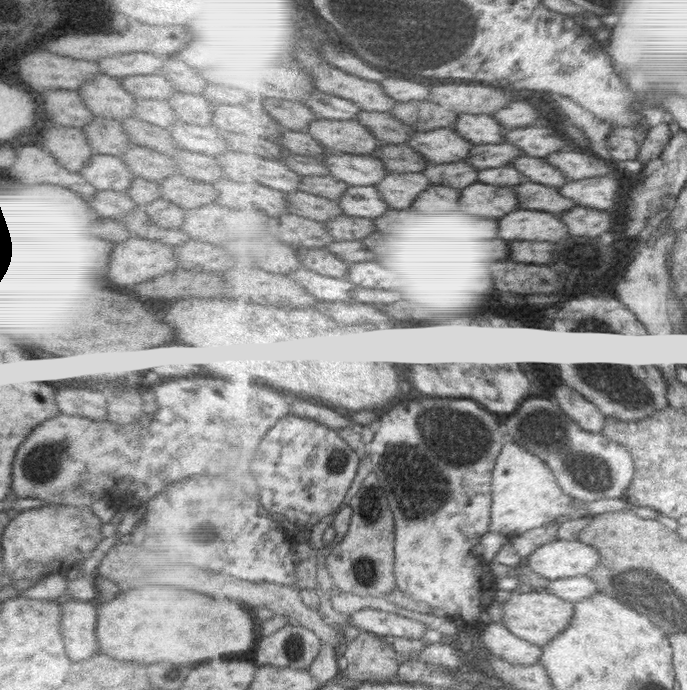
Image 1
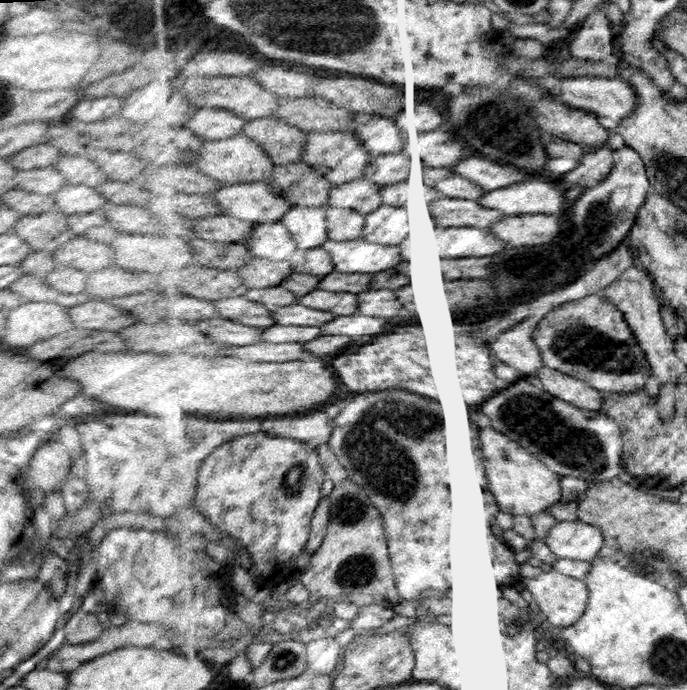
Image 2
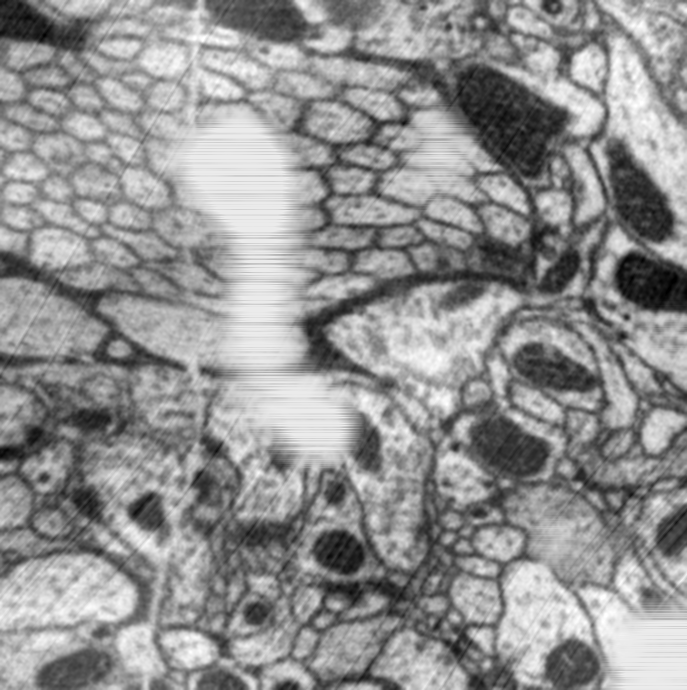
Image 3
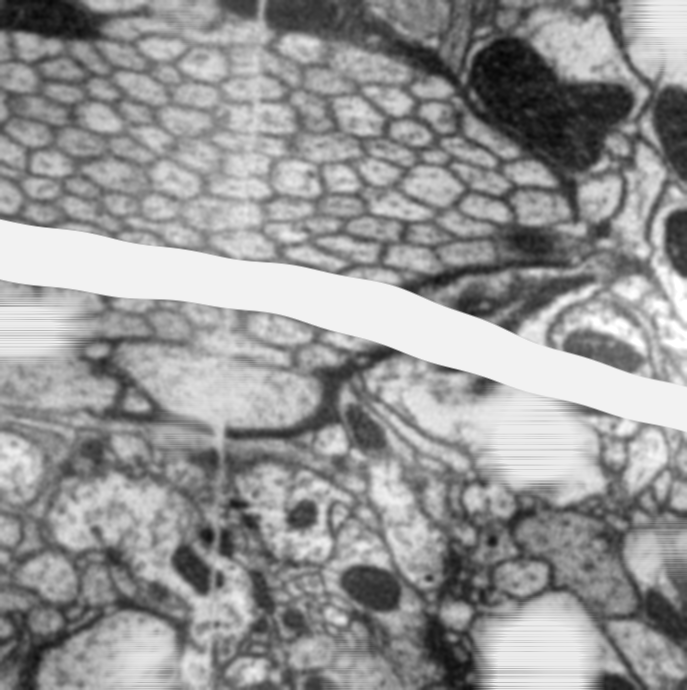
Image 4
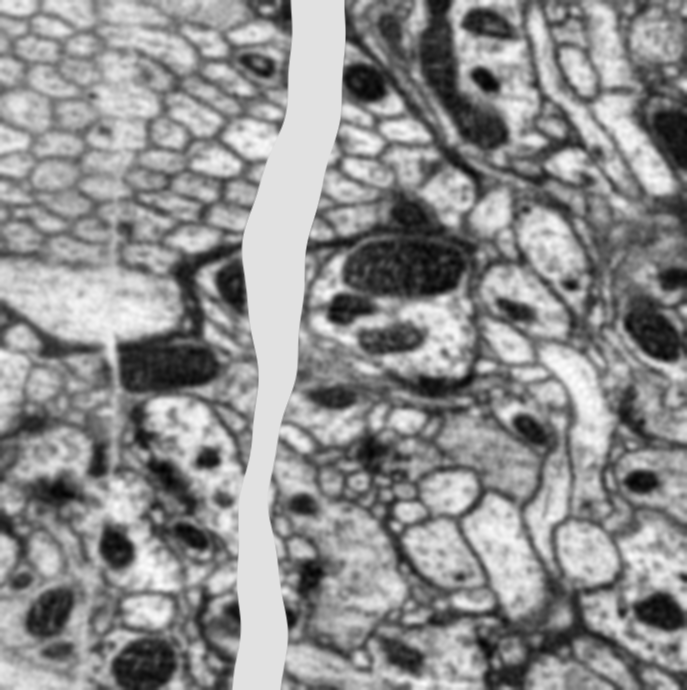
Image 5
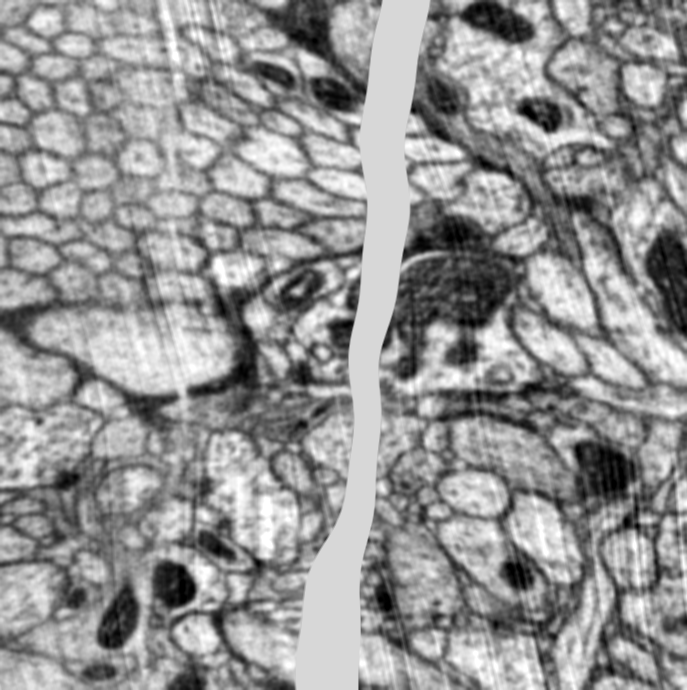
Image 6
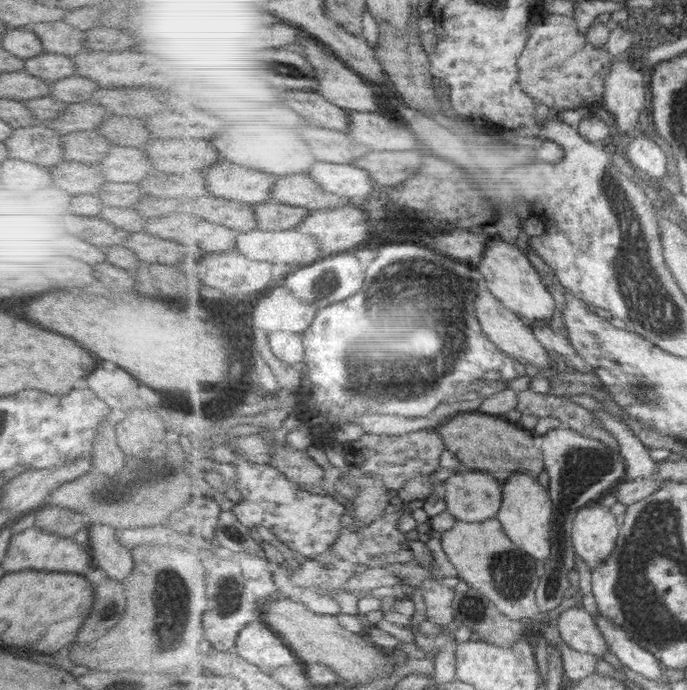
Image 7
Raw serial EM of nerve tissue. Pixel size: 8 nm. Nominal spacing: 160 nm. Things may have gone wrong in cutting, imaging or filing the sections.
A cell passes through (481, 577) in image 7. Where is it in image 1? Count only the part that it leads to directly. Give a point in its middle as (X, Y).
(539, 616)

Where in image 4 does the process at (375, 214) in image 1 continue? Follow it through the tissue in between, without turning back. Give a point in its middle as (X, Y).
(292, 178)

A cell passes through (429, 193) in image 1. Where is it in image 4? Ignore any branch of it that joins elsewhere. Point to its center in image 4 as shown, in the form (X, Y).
(380, 174)

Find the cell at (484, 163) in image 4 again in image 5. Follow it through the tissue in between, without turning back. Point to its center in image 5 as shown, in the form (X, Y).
(350, 112)

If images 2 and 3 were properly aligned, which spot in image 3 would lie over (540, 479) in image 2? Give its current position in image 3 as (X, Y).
(485, 487)

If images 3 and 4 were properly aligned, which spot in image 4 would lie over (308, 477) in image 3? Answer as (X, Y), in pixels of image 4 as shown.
(333, 524)

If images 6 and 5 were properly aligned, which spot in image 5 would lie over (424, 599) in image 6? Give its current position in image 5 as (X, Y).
(362, 600)

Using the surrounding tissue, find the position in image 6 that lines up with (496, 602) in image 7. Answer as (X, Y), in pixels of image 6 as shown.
(499, 595)

